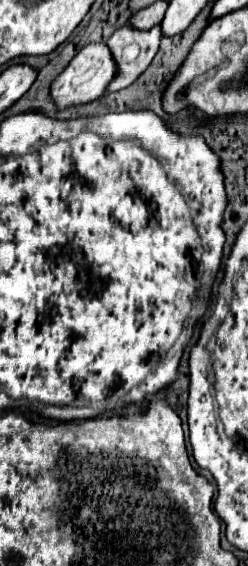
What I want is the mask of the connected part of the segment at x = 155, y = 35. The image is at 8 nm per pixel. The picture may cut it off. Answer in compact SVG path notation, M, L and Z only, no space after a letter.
M130 26L118 28L108 40L108 48L112 52L112 58L116 60L116 80L108 84L108 92L118 92L126 86L130 86L152 62L152 58L158 52L162 34L160 26L140 32Z

